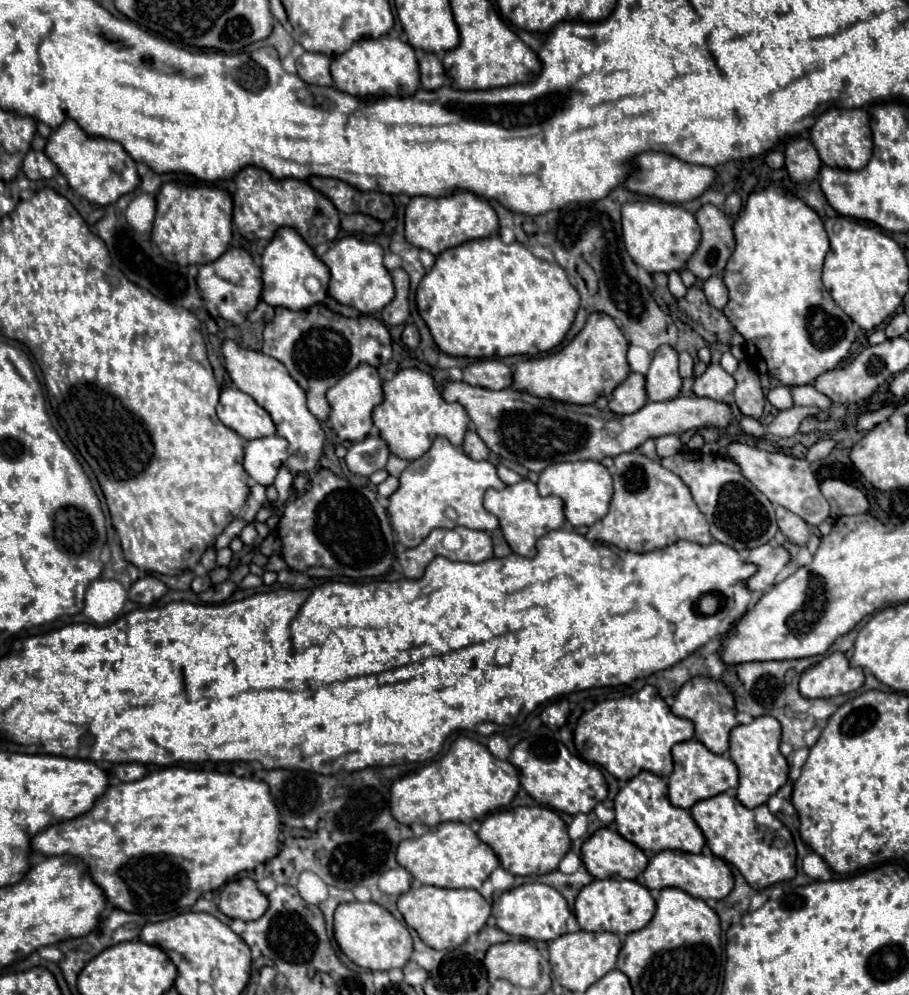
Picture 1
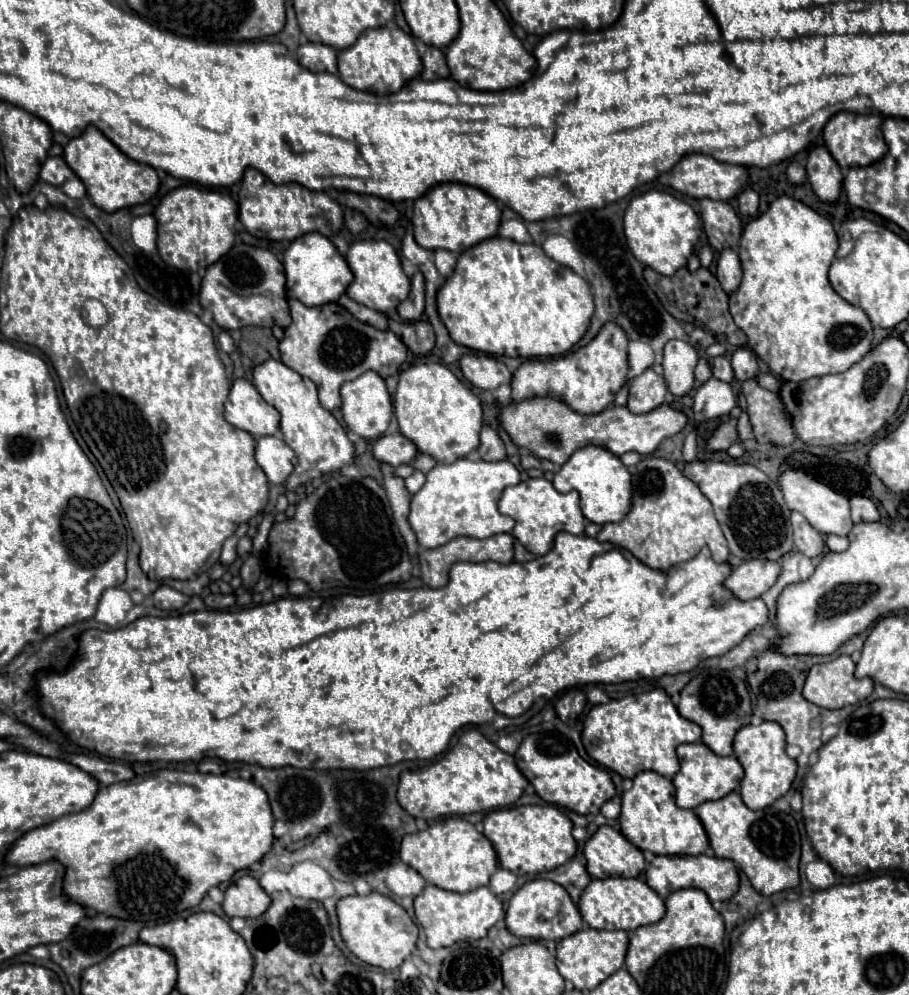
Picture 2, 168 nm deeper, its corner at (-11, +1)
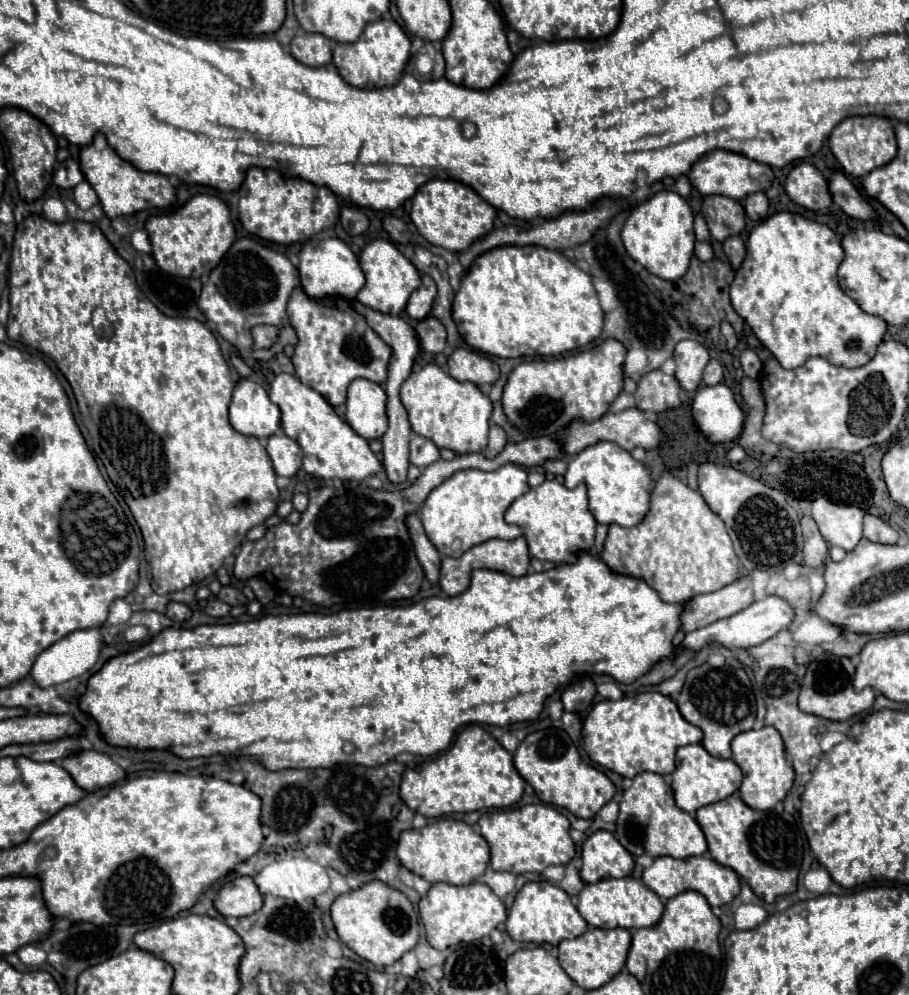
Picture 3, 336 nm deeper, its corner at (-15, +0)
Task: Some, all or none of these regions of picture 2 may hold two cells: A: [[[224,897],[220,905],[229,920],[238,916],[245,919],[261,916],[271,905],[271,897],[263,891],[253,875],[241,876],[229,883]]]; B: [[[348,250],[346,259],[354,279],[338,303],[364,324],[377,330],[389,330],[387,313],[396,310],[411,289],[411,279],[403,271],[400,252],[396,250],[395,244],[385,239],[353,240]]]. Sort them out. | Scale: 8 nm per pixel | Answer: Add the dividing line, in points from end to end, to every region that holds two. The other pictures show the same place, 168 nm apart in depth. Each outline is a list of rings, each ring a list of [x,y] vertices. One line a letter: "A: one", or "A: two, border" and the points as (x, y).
A: one
B: two, border (346, 292), (355, 301), (386, 313)

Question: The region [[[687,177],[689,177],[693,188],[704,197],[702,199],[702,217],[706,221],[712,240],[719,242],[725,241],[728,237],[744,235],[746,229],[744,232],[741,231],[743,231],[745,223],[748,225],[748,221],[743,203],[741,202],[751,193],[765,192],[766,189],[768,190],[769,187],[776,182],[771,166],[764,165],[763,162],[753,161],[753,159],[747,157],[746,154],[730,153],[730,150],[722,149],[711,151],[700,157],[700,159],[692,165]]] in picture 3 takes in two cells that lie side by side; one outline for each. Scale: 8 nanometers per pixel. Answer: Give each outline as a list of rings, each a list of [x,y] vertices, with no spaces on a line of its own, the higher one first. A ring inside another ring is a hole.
[[[718,149],[704,154],[689,170],[689,181],[700,195],[722,195],[738,201],[743,201],[747,195],[755,192],[765,192],[776,182],[771,166],[763,162],[753,161],[746,154],[730,153],[730,150]]]
[[[708,195],[702,200],[702,217],[712,240],[722,242],[728,237],[744,235],[746,229],[741,231],[748,221],[741,201],[722,195]]]

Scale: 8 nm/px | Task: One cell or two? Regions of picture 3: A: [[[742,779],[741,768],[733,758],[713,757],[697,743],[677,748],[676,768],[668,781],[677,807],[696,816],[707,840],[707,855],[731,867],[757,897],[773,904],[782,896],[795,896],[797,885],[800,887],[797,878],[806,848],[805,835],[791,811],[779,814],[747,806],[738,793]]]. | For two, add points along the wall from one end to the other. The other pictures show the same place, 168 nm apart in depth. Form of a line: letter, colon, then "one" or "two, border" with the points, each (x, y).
A: two, border (737, 793), (733, 793), (715, 802), (704, 804), (695, 814)

